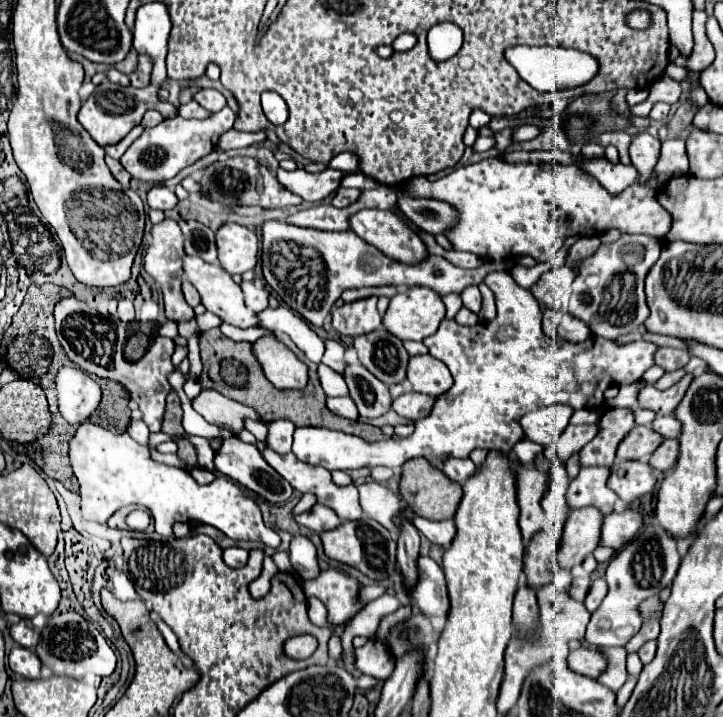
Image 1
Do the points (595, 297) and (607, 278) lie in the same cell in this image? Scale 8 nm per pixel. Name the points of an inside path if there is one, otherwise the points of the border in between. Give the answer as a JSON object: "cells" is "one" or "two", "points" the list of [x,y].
{"cells":"one","points":[[599,286]]}

